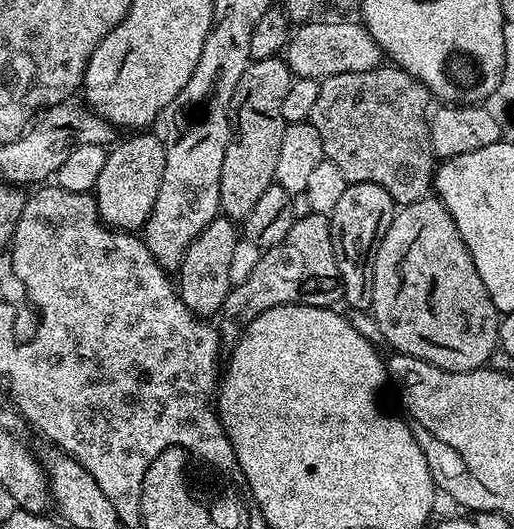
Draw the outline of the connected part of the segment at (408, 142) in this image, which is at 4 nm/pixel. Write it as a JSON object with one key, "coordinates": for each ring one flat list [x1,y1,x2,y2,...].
{"coordinates":[[381,64,370,72,342,72,330,74,323,79,310,121,314,128,318,128,325,159,340,169,349,184,378,184,397,207,401,207,429,197,434,186,438,159,430,140,428,102,430,103,429,92,417,78,395,64]]}

